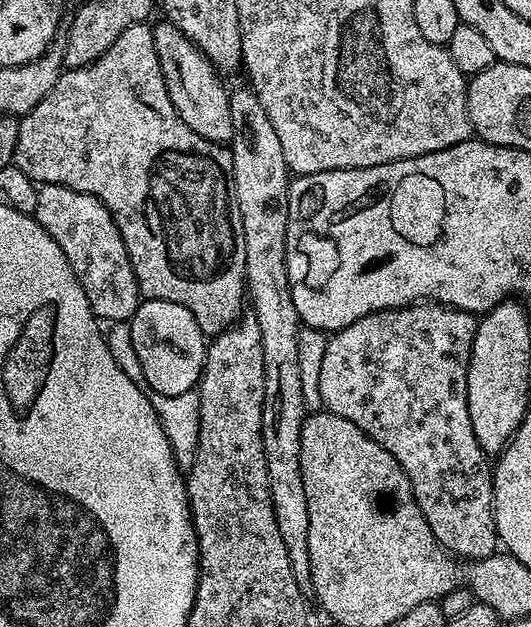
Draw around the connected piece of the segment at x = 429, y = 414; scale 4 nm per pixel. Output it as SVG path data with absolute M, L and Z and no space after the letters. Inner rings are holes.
M421 301L411 307L395 307L392 311L376 311L373 315L362 317L340 331L333 331L328 335L326 354L322 357L322 374L318 376L318 389L320 390L321 404L330 413L338 417L346 417L346 421L354 421L362 433L366 433L406 473L410 485L414 489L414 497L418 501L418 509L422 509L422 517L426 517L426 525L434 533L434 537L453 556L465 561L470 559L484 559L487 555L495 555L498 551L498 536L496 533L496 518L492 512L492 473L493 464L489 462L484 450L478 445L478 437L474 437L474 425L470 425L470 409L468 408L468 362L474 345L477 316L471 311L459 311L457 307L446 307L442 303Z

